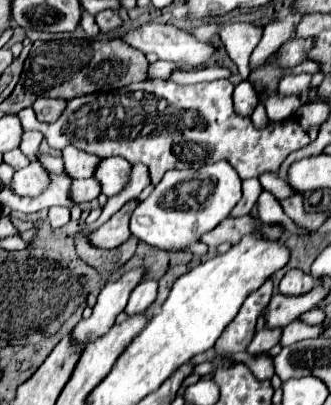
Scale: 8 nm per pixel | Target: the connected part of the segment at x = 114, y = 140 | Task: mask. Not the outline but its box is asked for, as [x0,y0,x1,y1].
[17,79,309,185]

